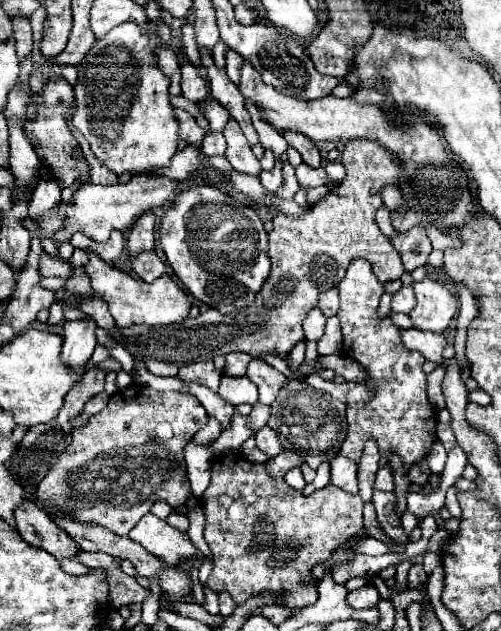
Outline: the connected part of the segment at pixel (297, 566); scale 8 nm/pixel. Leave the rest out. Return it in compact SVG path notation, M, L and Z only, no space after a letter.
M240 454L216 458L212 482L200 500L208 522L204 540L214 554L208 586L214 592L230 592L236 604L262 590L282 593L283 606L294 612L314 604L319 594L318 584L310 574L312 566L328 558L344 538L364 526L364 502L360 502L358 494L348 494L328 484L306 496L286 482L274 480L266 464L252 464Z

